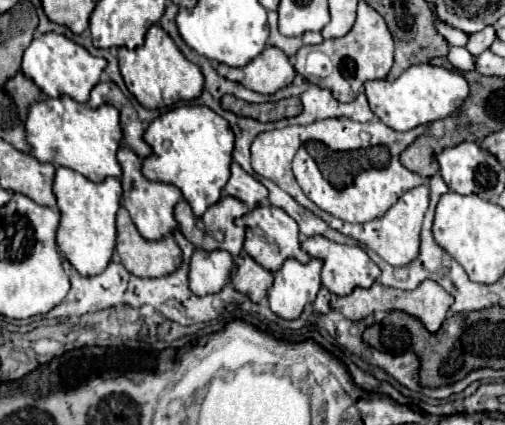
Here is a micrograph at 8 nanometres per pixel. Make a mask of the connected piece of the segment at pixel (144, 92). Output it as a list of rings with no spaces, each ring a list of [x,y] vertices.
[[[152,25],[148,29],[142,47],[136,47],[132,51],[122,47],[118,53],[118,61],[128,91],[146,109],[164,109],[172,107],[178,101],[198,99],[204,89],[202,71],[182,55],[182,51],[160,25]]]

